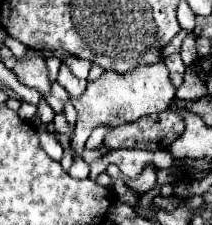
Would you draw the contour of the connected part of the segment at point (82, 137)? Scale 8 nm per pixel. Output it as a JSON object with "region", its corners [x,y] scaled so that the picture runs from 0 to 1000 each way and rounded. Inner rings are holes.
{"region":[[[750,258],[731,284],[684,284],[618,320],[590,320],[590,329],[486,320],[476,347],[410,373],[401,418],[382,418],[373,436],[344,444],[344,471],[363,480],[344,658],[382,684],[429,578],[458,569],[467,551],[571,560],[590,542],[637,542],[665,516],[788,489],[807,444],[816,444],[816,373],[797,364],[797,311],[788,311],[769,258]]]}

